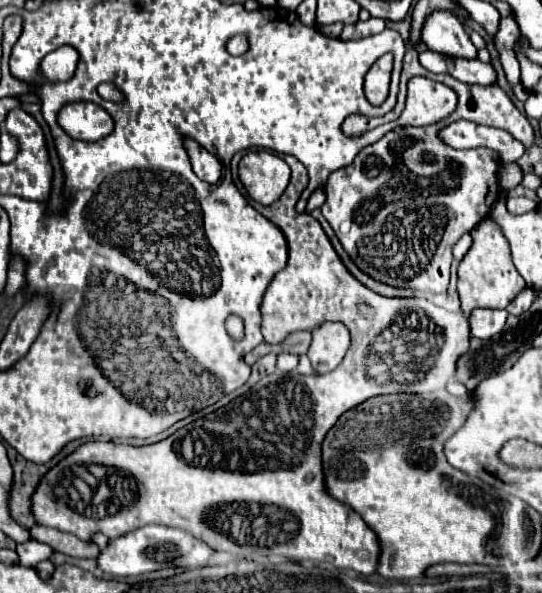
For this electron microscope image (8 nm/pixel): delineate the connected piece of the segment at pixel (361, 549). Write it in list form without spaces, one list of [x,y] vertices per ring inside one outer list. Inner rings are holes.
[[[277,155],[291,167],[291,181],[285,193],[271,205],[261,205],[257,201],[251,205],[267,215],[267,219],[275,221],[285,235],[289,233],[289,263],[273,277],[271,287],[265,291],[261,303],[261,333],[265,339],[285,339],[297,329],[311,331],[323,323],[341,321],[351,333],[351,347],[345,359],[325,375],[301,375],[297,371],[287,371],[279,377],[277,373],[267,375],[229,405],[185,425],[171,437],[153,445],[131,447],[101,441],[83,443],[49,469],[33,491],[31,513],[39,525],[69,531],[79,539],[89,541],[97,531],[115,539],[117,535],[155,523],[183,529],[205,541],[211,549],[233,553],[243,559],[257,555],[287,555],[299,561],[327,561],[339,569],[353,569],[359,575],[371,575],[375,571],[379,555],[375,533],[363,519],[359,519],[359,515],[355,515],[355,511],[349,511],[347,505],[331,499],[323,491],[321,441],[341,413],[369,397],[443,389],[455,373],[455,359],[469,347],[469,313],[449,313],[439,307],[427,307],[427,301],[423,299],[389,299],[363,287],[345,269],[319,221],[295,211],[295,203],[307,187],[307,169],[291,155]],[[403,321],[411,321],[411,325],[407,327]],[[227,503],[233,507],[229,515],[223,515]]]

